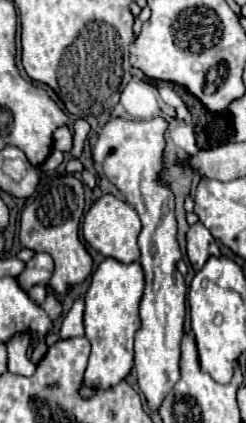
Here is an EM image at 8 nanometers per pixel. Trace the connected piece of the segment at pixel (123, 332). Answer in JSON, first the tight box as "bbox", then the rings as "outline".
{"bbox":[83,257,143,397],"outline":[[[107,257],[91,277],[85,295],[85,337],[91,341],[91,357],[85,371],[83,395],[91,397],[95,391],[89,387],[101,383],[103,387],[117,385],[127,377],[133,367],[133,339],[141,327],[139,301],[143,295],[143,267],[141,263],[121,263]]]}

